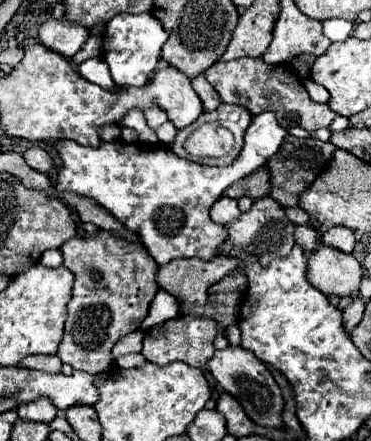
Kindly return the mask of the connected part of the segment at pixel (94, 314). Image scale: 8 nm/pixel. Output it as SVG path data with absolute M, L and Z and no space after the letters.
M98 230L96 234L82 234L82 236L74 236L72 240L68 240L68 242L64 242L62 246L60 246L60 252L62 252L62 256L64 256L64 266L74 274L74 294L72 294L72 300L70 300L70 304L68 304L68 320L66 320L66 328L64 328L64 340L60 342L60 354L64 354L64 360L66 360L66 356L70 356L70 364L74 366L74 368L80 368L80 370L84 370L84 372L88 372L88 374L102 374L102 372L106 372L106 370L110 370L112 368L112 364L114 364L114 360L112 360L112 346L122 338L122 336L126 336L126 334L130 334L130 332L134 332L134 330L138 330L140 328L140 324L142 324L142 320L148 316L148 308L150 308L150 302L154 300L154 296L156 296L156 292L160 290L160 286L158 286L158 282L156 282L156 272L158 272L158 264L152 260L152 256L148 254L148 250L144 248L144 244L138 244L138 242L128 242L128 240L124 240L122 236L116 236L116 234L112 234L110 230Z

